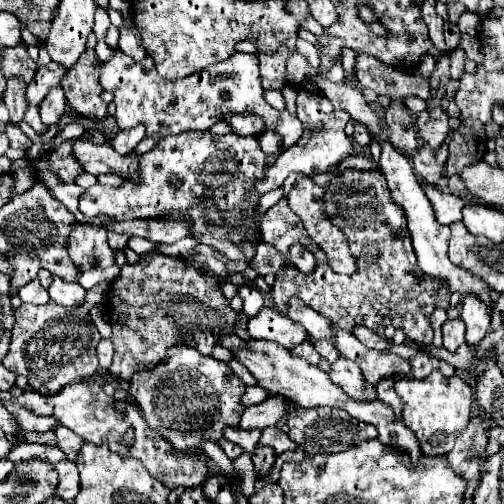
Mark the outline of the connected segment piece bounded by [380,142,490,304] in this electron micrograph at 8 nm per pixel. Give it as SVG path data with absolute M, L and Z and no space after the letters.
M390 142L382 144L382 156L380 156L380 170L388 182L388 190L392 200L404 210L406 220L408 220L408 230L412 234L412 242L414 242L414 250L418 256L418 266L424 274L430 274L434 278L442 278L446 282L446 286L450 288L450 292L460 292L460 294L476 294L480 296L486 304L490 304L488 298L488 286L484 284L484 280L480 280L478 276L472 276L472 272L456 266L450 262L448 258L448 240L450 240L450 228L440 224L432 212L432 204L428 204L428 198L422 192L422 186L414 174L412 164L408 162L408 158L404 154L400 154L398 150L392 148Z

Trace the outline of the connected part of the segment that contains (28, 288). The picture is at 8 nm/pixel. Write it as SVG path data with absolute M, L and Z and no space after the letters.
M30 280L24 288L20 288L20 292L16 292L16 296L20 296L22 302L36 304L36 306L50 302L50 296L48 296L48 292L42 288L40 280Z

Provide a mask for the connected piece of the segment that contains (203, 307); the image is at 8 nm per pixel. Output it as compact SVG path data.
M156 252L142 254L140 262L134 266L124 266L120 276L112 282L108 292L110 304L110 320L112 320L112 344L114 344L114 360L110 374L122 380L130 380L136 372L154 368L164 356L166 350L184 344L196 348L200 354L212 354L212 348L218 342L220 334L232 334L234 322L238 320L238 312L230 308L226 298L220 292L220 284L216 278L202 276L196 268L188 266L182 258L168 258Z

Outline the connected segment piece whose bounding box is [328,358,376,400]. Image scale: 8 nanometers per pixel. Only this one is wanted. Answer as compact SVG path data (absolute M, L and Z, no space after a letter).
M346 358L336 360L336 364L330 366L328 376L348 396L356 400L376 400L376 388L364 380L358 364L352 364L352 360L346 360Z

